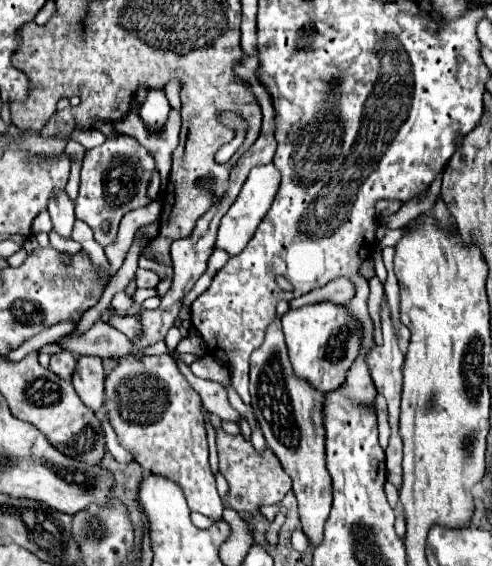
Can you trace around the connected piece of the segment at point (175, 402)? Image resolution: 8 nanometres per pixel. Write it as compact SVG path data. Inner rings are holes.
M168 354L120 358L106 374L104 386L104 412L112 422L118 444L130 450L146 472L174 480L184 490L190 510L214 522L222 520L224 508L208 464L202 400L178 372L174 360Z

